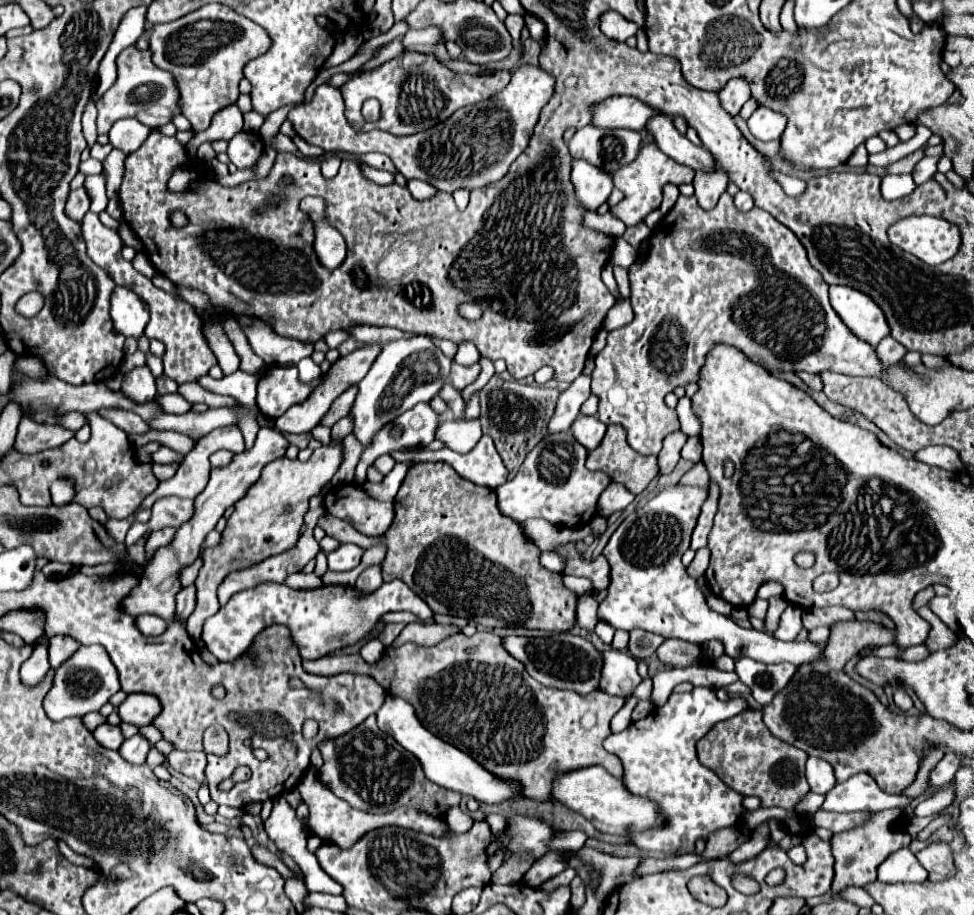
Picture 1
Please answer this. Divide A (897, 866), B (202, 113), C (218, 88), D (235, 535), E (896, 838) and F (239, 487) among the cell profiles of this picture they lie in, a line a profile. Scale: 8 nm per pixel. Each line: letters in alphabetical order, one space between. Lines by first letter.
A
B C
D
E
F

